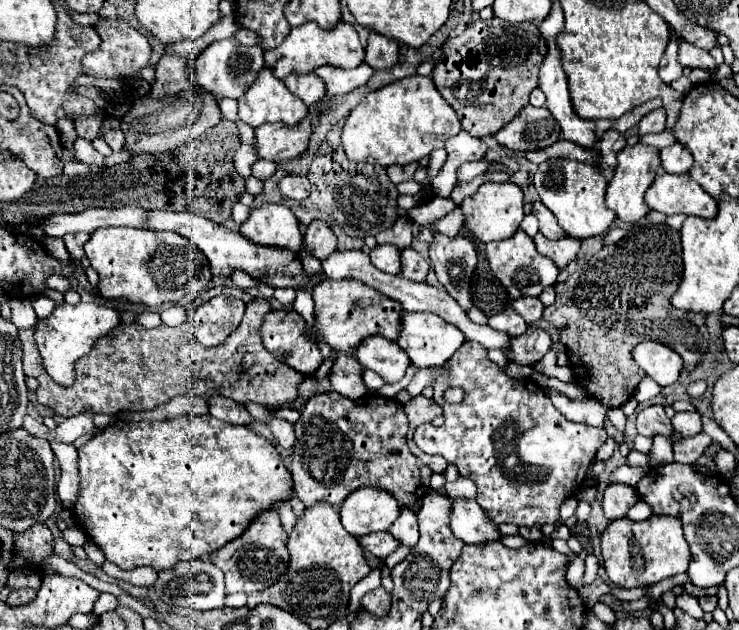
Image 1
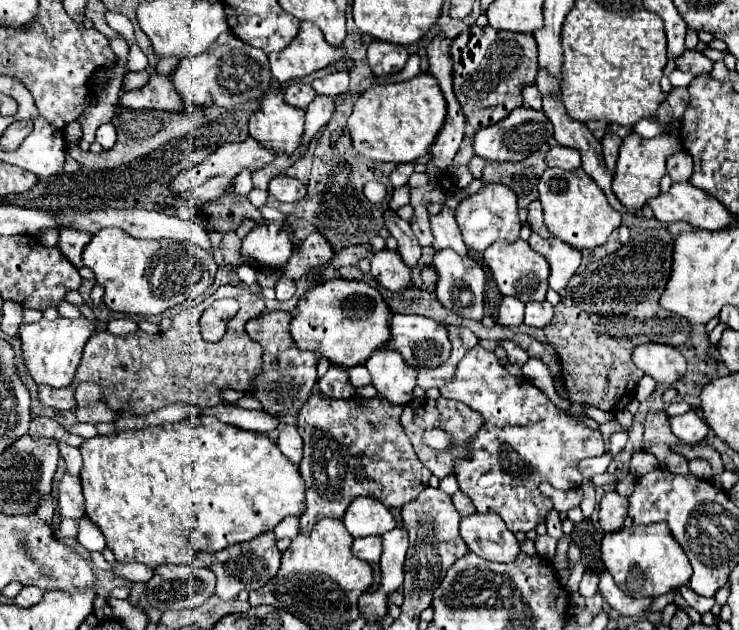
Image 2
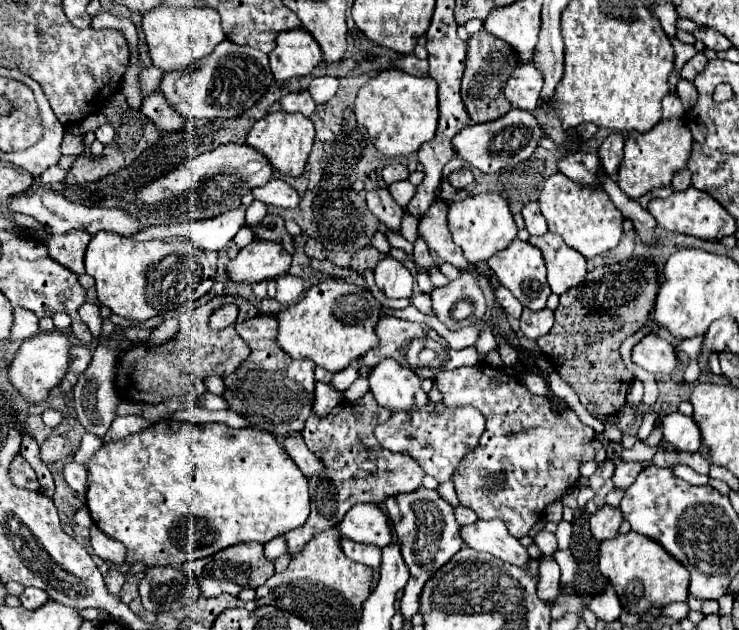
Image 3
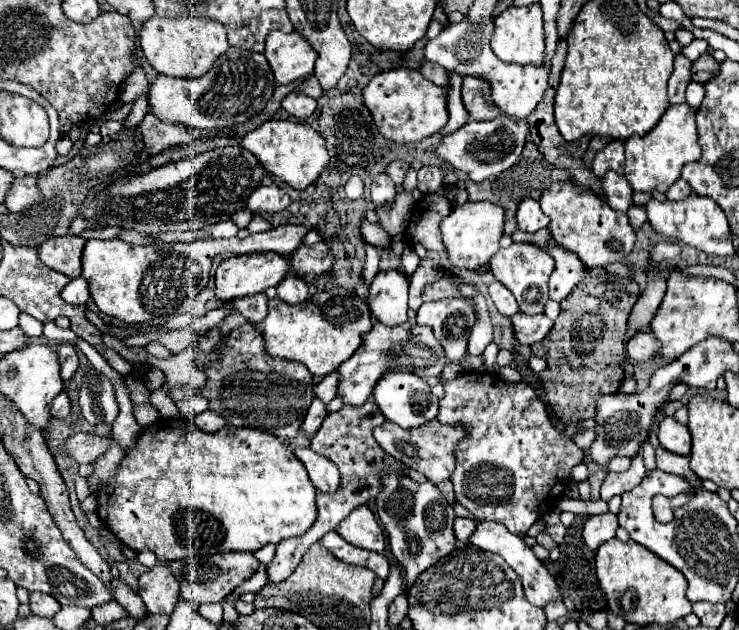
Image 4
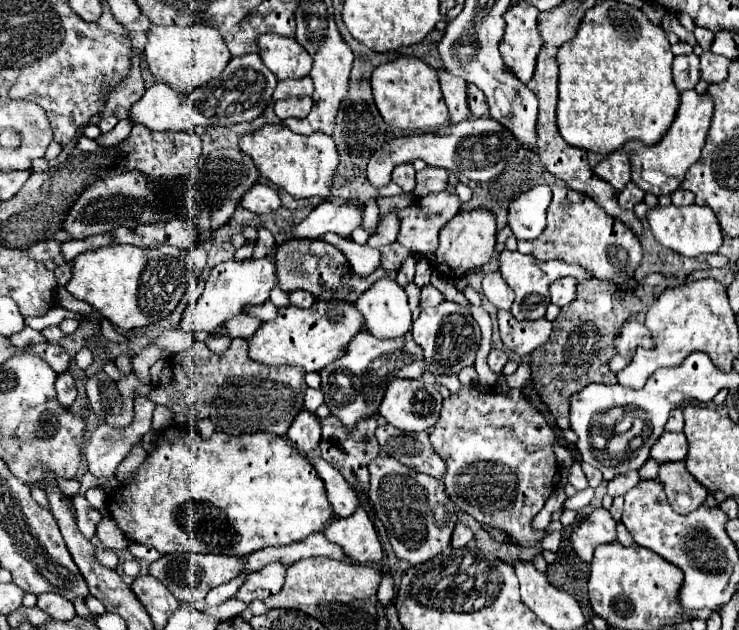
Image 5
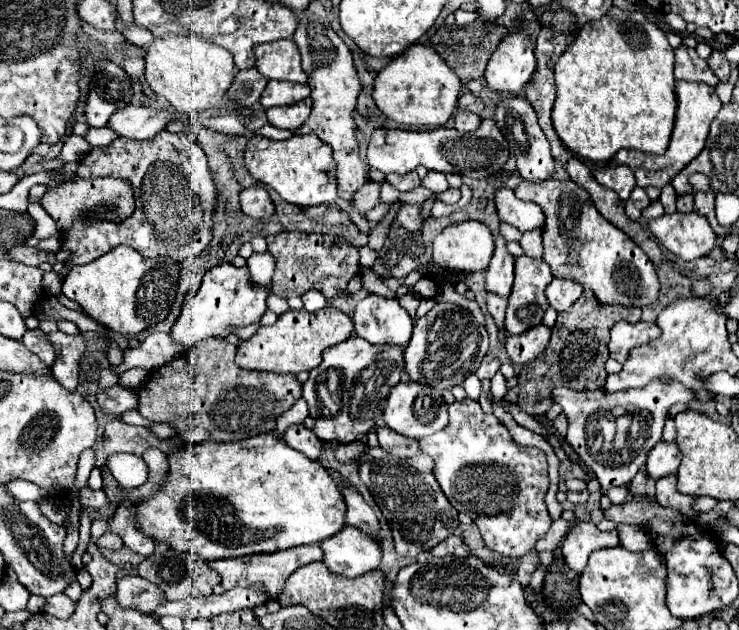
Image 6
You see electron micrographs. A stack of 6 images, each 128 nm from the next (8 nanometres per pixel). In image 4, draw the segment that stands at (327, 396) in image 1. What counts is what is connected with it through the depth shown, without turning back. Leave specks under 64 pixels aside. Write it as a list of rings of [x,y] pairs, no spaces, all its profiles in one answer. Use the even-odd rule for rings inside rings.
[[[368,398],[368,402],[362,408],[342,406],[338,412],[328,414],[324,424],[316,432],[316,436],[310,438],[310,448],[314,452],[318,452],[320,456],[326,456],[328,460],[332,460],[338,466],[338,470],[342,474],[342,486],[340,486],[340,492],[334,492],[332,496],[328,496],[324,492],[318,492],[318,518],[316,518],[316,524],[312,524],[312,528],[304,536],[298,536],[298,538],[292,538],[292,540],[282,540],[276,546],[276,554],[270,562],[270,566],[266,568],[268,584],[280,584],[282,580],[286,580],[296,570],[296,566],[300,564],[304,552],[314,542],[318,542],[320,536],[334,530],[340,524],[340,520],[344,520],[356,506],[368,504],[372,498],[376,498],[380,494],[382,486],[380,486],[378,474],[380,474],[380,470],[384,470],[384,468],[390,470],[390,468],[382,462],[384,450],[376,444],[376,440],[372,436],[372,430],[376,426],[380,426],[384,420],[386,418],[376,408],[376,402],[372,398]]]

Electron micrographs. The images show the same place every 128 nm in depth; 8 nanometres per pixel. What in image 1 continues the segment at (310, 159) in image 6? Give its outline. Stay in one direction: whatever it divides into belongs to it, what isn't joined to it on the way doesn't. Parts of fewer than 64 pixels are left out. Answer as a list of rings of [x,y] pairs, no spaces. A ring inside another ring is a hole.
[[[264,68],[260,70],[256,84],[238,100],[238,116],[252,128],[266,122],[298,126],[308,116],[308,106],[300,104],[300,100],[288,92],[284,82],[272,76],[270,68]]]

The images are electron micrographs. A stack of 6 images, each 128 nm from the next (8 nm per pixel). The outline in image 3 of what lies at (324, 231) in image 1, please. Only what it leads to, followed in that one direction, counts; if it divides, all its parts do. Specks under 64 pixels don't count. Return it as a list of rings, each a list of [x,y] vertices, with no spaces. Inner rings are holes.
[[[312,238],[306,242],[306,246],[304,246],[304,252],[306,252],[306,256],[308,256],[308,258],[314,258],[314,260],[324,260],[324,258],[326,258],[324,246],[322,246],[320,242],[312,240]]]

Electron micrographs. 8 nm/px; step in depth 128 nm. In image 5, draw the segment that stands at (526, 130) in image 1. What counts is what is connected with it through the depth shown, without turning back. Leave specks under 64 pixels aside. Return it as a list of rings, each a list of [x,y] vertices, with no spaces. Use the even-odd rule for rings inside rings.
[[[468,118],[458,124],[442,126],[440,130],[414,134],[414,136],[400,136],[386,140],[378,152],[374,152],[368,160],[368,180],[374,188],[386,186],[390,182],[392,170],[398,164],[408,162],[406,158],[424,158],[428,166],[438,166],[450,172],[458,172],[468,180],[474,182],[488,182],[498,176],[508,160],[518,150],[516,138],[492,118]]]

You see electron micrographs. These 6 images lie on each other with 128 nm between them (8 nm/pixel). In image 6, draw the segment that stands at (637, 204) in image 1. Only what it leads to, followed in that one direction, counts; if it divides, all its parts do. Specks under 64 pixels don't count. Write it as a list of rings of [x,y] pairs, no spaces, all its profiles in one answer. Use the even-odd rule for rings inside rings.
[[[676,80],[676,122],[674,122],[672,140],[670,140],[668,150],[660,156],[644,156],[644,152],[622,150],[608,164],[628,166],[634,172],[636,184],[640,188],[648,188],[648,186],[664,188],[666,184],[672,182],[672,176],[676,176],[676,172],[680,172],[688,162],[692,162],[702,152],[702,148],[706,144],[706,136],[710,132],[710,122],[716,118],[720,106],[722,106],[722,102],[720,102],[720,98],[712,86],[708,86],[704,82]]]

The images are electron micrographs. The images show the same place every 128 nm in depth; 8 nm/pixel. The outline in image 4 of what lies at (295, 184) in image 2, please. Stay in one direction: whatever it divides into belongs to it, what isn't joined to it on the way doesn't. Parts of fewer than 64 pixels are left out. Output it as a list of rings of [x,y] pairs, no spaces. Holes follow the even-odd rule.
[[[276,184],[270,186],[258,186],[252,194],[250,194],[250,210],[252,212],[282,212],[284,208],[290,206],[290,196],[278,188]]]

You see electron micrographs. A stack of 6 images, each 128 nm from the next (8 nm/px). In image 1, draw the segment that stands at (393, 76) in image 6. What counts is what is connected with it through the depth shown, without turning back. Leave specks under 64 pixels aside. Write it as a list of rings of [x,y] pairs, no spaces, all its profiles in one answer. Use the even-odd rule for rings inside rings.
[[[408,76],[402,80],[396,80],[376,92],[370,92],[346,118],[344,132],[342,132],[342,146],[350,160],[354,162],[368,162],[368,164],[410,164],[418,162],[420,158],[428,156],[434,146],[438,146],[442,140],[456,136],[460,132],[460,120],[456,112],[450,108],[450,104],[440,96],[440,92],[434,86],[434,80],[430,76]]]

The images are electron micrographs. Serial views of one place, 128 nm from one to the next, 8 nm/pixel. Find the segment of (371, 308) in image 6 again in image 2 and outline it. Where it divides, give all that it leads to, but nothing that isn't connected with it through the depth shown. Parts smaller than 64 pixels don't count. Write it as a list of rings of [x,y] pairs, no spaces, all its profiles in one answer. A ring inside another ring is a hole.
[[[392,250],[374,252],[372,276],[390,292],[404,292],[412,282],[412,270],[402,262],[400,254]]]

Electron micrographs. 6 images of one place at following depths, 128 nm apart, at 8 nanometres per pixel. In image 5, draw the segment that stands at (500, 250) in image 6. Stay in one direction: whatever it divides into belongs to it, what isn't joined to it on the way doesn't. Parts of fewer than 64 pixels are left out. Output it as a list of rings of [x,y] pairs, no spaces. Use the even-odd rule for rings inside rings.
[[[490,272],[490,274],[484,276],[484,280],[482,280],[482,292],[484,292],[484,296],[486,296],[496,308],[510,310],[512,300],[514,300],[514,292],[512,292],[512,288],[506,284],[506,280],[502,278],[500,272]]]

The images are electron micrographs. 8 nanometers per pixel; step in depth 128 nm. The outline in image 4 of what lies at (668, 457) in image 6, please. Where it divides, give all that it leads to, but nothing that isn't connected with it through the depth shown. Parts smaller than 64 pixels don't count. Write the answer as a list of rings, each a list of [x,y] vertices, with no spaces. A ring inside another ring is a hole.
[[[666,416],[658,428],[658,442],[664,450],[674,454],[688,454],[692,440],[688,440],[688,428],[676,422],[672,416]]]

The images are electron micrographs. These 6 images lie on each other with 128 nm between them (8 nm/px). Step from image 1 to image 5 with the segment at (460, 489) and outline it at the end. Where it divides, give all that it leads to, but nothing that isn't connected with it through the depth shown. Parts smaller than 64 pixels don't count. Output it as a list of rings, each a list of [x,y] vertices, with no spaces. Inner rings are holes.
[[[456,524],[452,540],[450,540],[450,546],[452,548],[464,548],[470,540],[472,540],[472,530],[466,528],[466,526],[462,526],[462,524]]]

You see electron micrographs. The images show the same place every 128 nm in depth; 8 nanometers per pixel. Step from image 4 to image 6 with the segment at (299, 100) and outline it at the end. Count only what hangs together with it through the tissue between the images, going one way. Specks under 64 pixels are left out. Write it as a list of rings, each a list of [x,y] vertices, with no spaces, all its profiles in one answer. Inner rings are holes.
[[[304,98],[300,104],[292,106],[292,108],[270,108],[270,110],[266,110],[266,116],[268,116],[268,122],[274,124],[276,128],[294,132],[310,116],[310,106],[312,106],[312,100]]]

